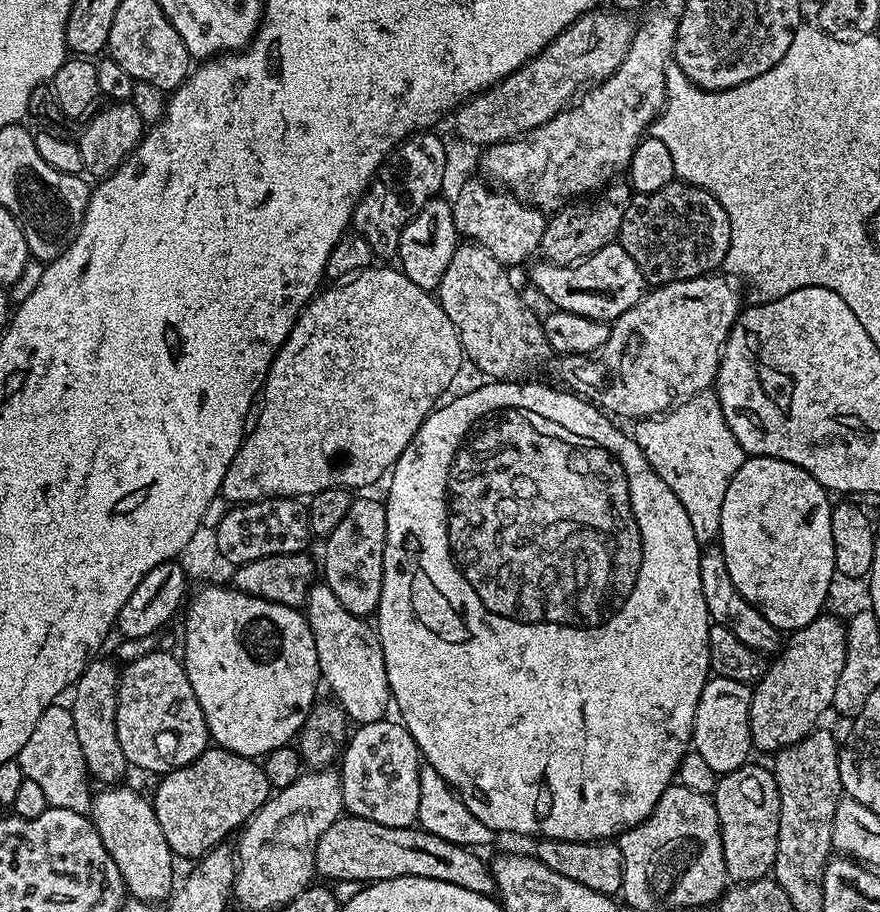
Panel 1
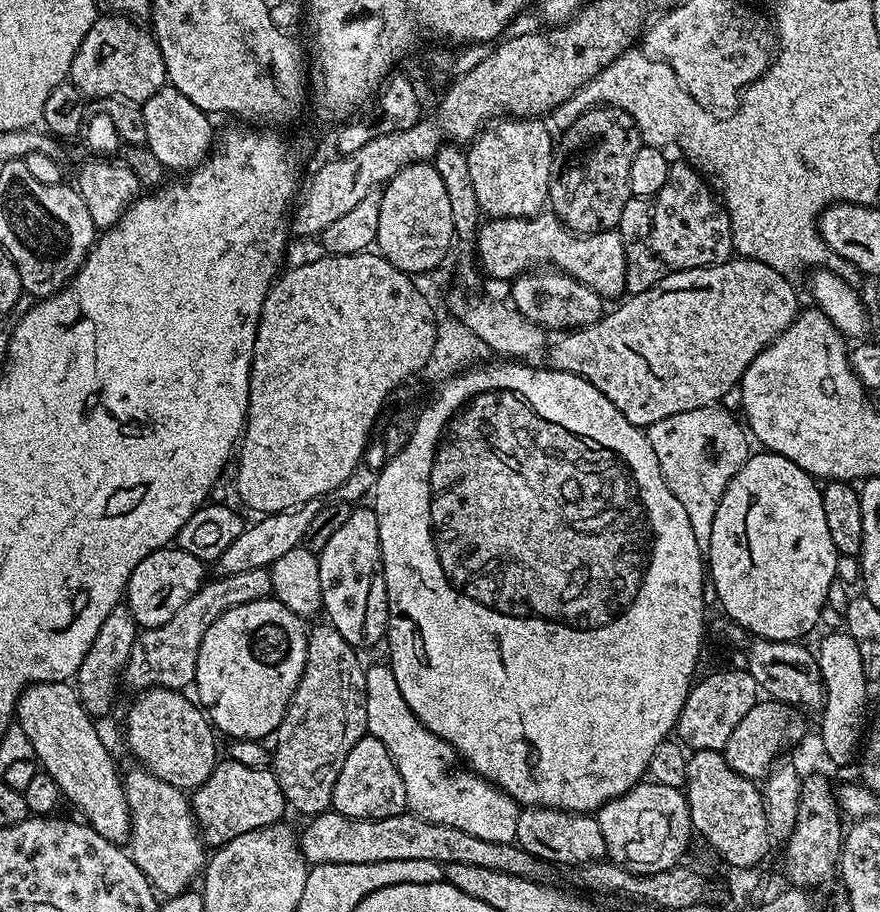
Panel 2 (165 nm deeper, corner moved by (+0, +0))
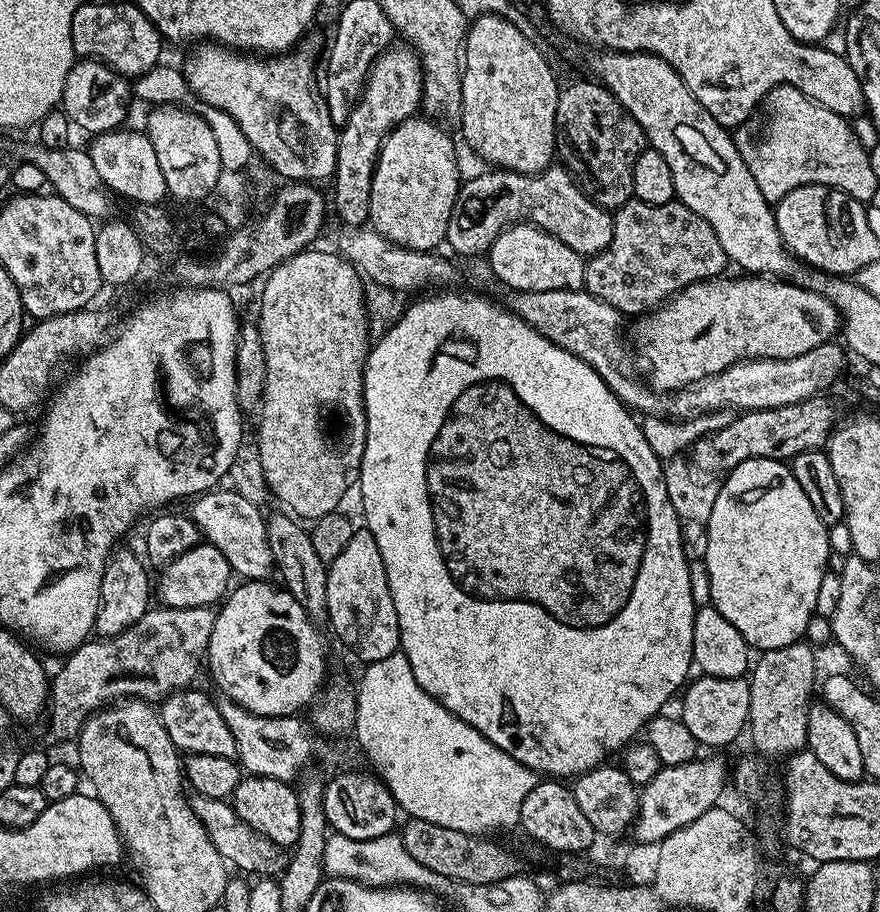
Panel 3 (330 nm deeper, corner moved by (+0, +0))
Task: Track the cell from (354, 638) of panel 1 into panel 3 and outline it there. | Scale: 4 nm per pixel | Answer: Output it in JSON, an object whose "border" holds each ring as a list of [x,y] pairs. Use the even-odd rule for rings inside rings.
{"border":[[[217,486],[200,493],[191,501],[190,515],[192,521],[200,527],[201,537],[221,552],[226,562],[230,562],[237,577],[249,580],[268,580],[273,575],[274,563],[270,543],[267,541],[265,513],[261,507],[233,491],[231,487]]]}

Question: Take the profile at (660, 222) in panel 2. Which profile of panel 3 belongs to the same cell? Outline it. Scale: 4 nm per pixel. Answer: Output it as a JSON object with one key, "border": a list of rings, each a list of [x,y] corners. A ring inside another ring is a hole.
{"border":[[[673,198],[668,204],[647,204],[638,199],[630,199],[615,209],[612,217],[614,234],[597,256],[587,257],[584,266],[583,291],[614,306],[625,317],[639,318],[645,312],[660,307],[666,300],[672,299],[676,293],[686,286],[696,284],[700,280],[711,280],[719,277],[730,261],[726,250],[722,250],[722,242],[718,242],[718,234],[710,230],[710,222],[698,218],[694,210],[690,210],[679,200]]]}

